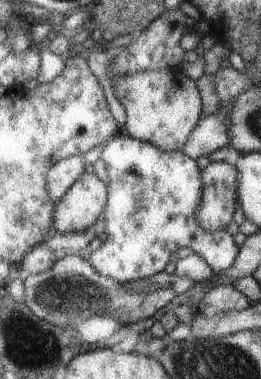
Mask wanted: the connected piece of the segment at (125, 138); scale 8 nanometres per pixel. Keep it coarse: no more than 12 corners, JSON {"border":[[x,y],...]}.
{"border":[[123,132],[99,158],[106,239],[85,253],[122,284],[181,247],[214,275],[240,249],[194,221],[195,160]]}

